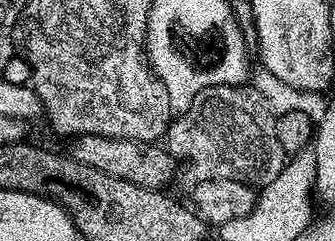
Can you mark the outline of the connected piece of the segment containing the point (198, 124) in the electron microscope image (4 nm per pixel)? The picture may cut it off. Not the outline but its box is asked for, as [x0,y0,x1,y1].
[165,85,289,189]

